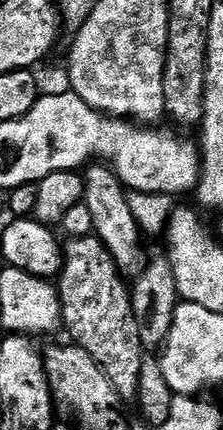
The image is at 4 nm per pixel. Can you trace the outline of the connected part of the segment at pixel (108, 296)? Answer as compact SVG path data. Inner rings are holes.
M96 235L71 238L64 247L62 271L59 274L56 288L62 307L61 322L64 329L70 333L73 344L88 351L97 361L109 381L116 387L117 394L127 403L135 402L138 398L142 357L144 350L140 339L139 323L131 306L130 291L125 287L125 280L112 259L111 252L104 247Z

